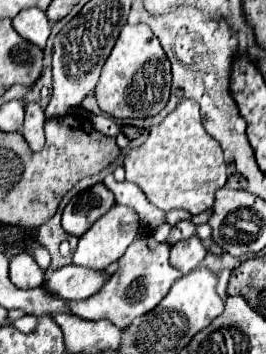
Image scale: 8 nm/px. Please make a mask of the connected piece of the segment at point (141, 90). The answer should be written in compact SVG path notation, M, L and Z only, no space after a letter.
M123 25L121 35L101 71L101 79L95 87L95 99L103 113L115 119L129 117L153 117L169 101L171 89L171 63L163 53L159 39L149 25Z

